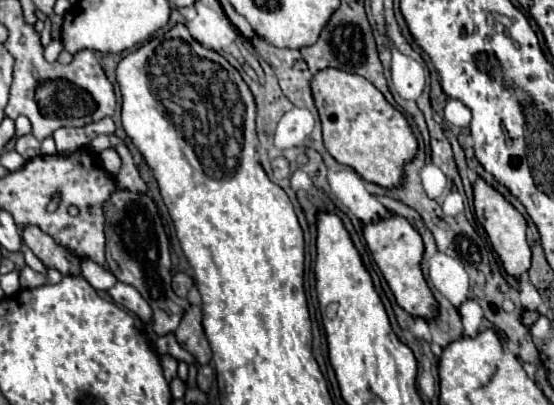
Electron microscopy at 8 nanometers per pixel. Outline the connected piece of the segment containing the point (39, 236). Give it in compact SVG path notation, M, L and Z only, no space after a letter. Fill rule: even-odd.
M27 226L21 232L25 246L31 248L31 252L49 268L59 270L63 276L81 276L81 260L73 256L71 252L63 250L55 240L41 232L39 226Z

